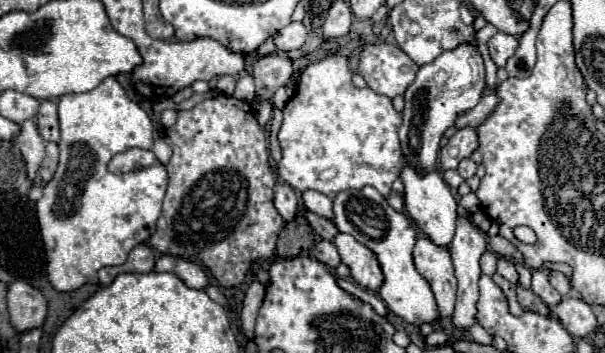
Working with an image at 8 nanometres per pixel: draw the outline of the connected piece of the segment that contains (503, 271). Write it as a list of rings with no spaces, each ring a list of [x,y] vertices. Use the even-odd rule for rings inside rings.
[[[504,257],[498,259],[498,273],[500,273],[506,281],[510,281],[510,283],[518,283],[518,273],[516,273],[516,269],[514,269],[514,263],[508,261],[508,259],[504,259]]]

